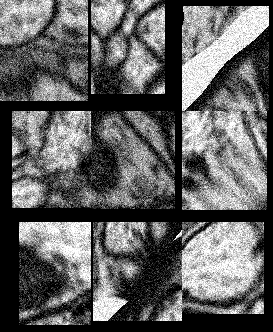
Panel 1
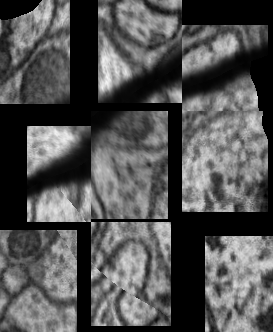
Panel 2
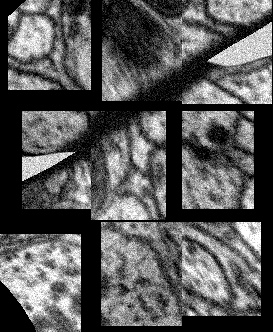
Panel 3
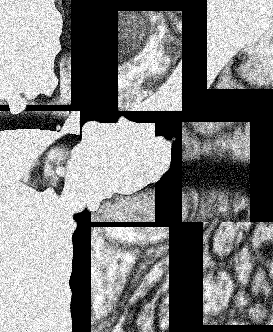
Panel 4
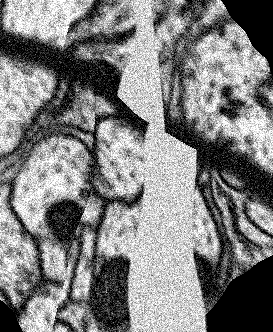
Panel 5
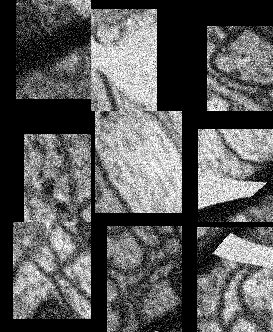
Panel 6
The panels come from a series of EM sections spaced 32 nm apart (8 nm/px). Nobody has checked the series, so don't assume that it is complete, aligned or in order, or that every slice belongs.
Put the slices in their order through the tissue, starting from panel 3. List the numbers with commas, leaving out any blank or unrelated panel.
3, 1, 5, 2, 4, 6

